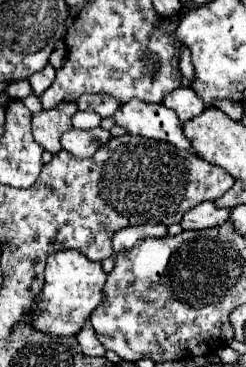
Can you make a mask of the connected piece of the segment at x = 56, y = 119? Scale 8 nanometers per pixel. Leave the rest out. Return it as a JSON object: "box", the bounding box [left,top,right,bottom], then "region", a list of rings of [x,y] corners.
{"box":[32,103,76,155],"region":[[[64,103],[56,109],[42,109],[32,117],[32,135],[34,139],[52,155],[62,149],[60,137],[72,129],[72,115],[76,113],[74,103]]]}

